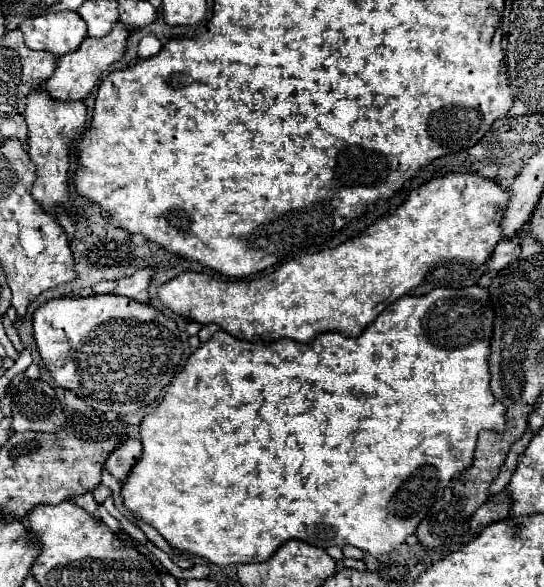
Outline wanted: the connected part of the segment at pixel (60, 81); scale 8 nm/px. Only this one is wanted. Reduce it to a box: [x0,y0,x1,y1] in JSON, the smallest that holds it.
[45,22,129,100]

